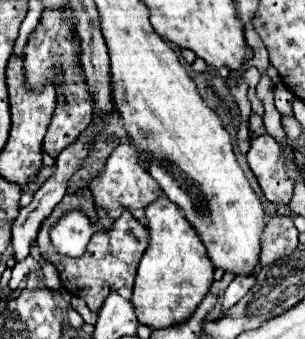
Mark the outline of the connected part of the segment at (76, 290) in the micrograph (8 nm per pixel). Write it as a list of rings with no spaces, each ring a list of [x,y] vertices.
[[[83,188],[83,190],[75,192],[75,194],[67,194],[61,200],[61,204],[53,210],[53,216],[47,218],[43,222],[43,226],[41,226],[41,232],[37,236],[41,256],[47,262],[53,262],[53,266],[59,270],[59,276],[61,276],[61,282],[63,282],[65,290],[69,290],[73,296],[81,296],[95,314],[99,312],[99,308],[103,306],[105,298],[111,292],[119,292],[125,300],[131,300],[137,266],[139,266],[139,260],[141,260],[141,256],[143,256],[143,252],[147,250],[147,244],[149,244],[147,230],[133,216],[127,216],[127,212],[123,212],[123,216],[117,220],[117,224],[115,224],[115,228],[111,232],[97,232],[97,234],[91,236],[91,242],[87,244],[87,250],[85,250],[83,256],[79,256],[79,258],[61,256],[51,244],[49,230],[61,216],[65,216],[71,210],[83,212],[91,220],[91,224],[97,224],[97,212],[95,212],[93,198],[91,198],[89,190]]]

